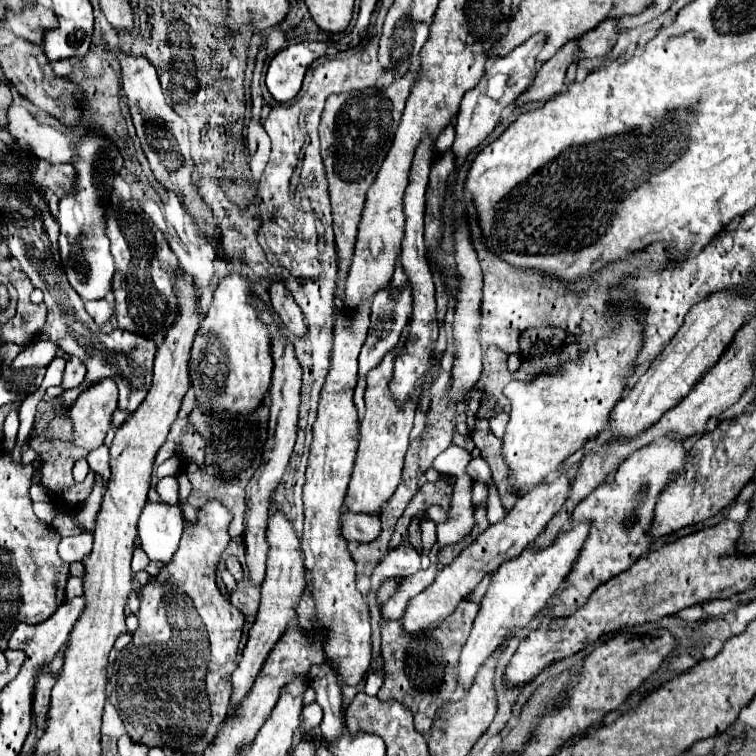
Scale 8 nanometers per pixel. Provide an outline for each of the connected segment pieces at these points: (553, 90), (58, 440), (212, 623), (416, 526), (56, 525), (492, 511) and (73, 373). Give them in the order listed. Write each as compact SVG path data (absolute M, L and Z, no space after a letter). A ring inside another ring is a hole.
M571 41L563 49L559 49L547 63L543 63L543 67L539 69L527 91L519 95L515 105L527 101L547 101L553 95L561 93L565 89L565 71L575 61L575 53L577 53L577 41Z
M59 409L57 417L51 421L49 429L45 429L45 431L51 431L55 435L55 439L53 441L45 441L43 435L39 435L39 437L35 437L31 441L31 447L41 457L41 463L43 463L41 465L41 475L43 475L41 483L53 493L55 503L85 503L85 499L93 491L95 475L89 471L89 475L87 475L87 479L83 483L75 483L75 479L73 479L71 469L73 469L77 459L87 457L87 451L81 449L81 447L71 447L71 443L67 443L67 439L63 439L63 435L71 435L71 421L67 419L67 409Z
M207 501L197 511L195 523L183 523L183 537L173 559L165 563L159 575L155 575L139 591L139 627L133 633L131 649L117 653L113 675L109 677L109 701L119 711L131 739L145 743L147 747L169 747L175 751L189 751L199 755L215 737L219 723L229 715L231 673L237 667L237 651L245 617L219 591L215 583L215 571L221 553L231 539L227 533L231 517L233 515L223 503Z
M422 516L419 519L414 519L409 525L409 539L411 539L411 545L417 549L417 553L421 555L423 553L423 547L421 547L421 530L420 524L422 520L429 518L428 516Z
M64 513L56 515L52 526L62 537L74 536L81 533L81 530L74 524L69 515Z
M489 487L489 497L491 497L491 507L487 509L487 519L491 523L497 523L505 517L505 509L499 501L499 495L495 495L495 487Z
M71 359L69 363L67 363L67 367L65 367L65 375L63 375L63 387L65 389L69 389L69 387L77 387L77 385L81 385L83 383L83 379L85 379L85 367L83 367L83 363L79 361L79 359Z

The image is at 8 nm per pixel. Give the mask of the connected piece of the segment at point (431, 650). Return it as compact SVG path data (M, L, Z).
M461 601L459 607L455 609L455 613L451 617L447 617L437 629L433 629L431 633L427 633L429 637L425 639L425 643L421 639L417 639L415 643L407 643L407 637L399 637L399 621L385 621L383 627L381 627L381 633L383 633L383 659L385 659L385 683L383 687L379 689L377 697L381 701L389 701L389 699L395 699L399 701L401 705L405 705L411 713L413 713L413 719L415 719L415 729L419 733L427 733L431 729L431 723L433 723L433 715L435 711L451 699L451 695L455 693L457 689L457 673L459 673L459 655L461 655L461 649L469 637L469 629L473 625L473 619L479 611L479 605L473 603L473 601Z

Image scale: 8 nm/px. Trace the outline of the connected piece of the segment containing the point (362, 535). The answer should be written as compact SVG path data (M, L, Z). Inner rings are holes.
M343 513L343 537L347 541L359 541L359 543L371 543L381 533L381 521L375 513Z

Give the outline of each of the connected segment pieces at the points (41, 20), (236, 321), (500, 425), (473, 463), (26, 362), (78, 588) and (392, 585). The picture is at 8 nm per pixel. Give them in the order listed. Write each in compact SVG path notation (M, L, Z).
M35 5L35 7L27 7L23 11L23 15L11 15L11 19L7 19L5 27L11 29L17 37L31 41L33 45L43 45L43 31L55 29L57 17L53 11Z
M229 275L221 281L217 287L213 301L209 305L207 317L201 321L193 349L191 349L191 361L189 361L189 379L191 379L191 389L195 391L197 397L197 407L209 415L209 413L229 413L231 417L239 415L251 415L265 399L269 385L271 385L271 371L273 371L273 359L269 351L269 335L267 335L267 325L263 325L257 317L257 311L251 307L249 297L253 291L253 283L241 275Z
M501 413L497 417L493 417L489 423L491 423L491 431L497 435L497 437L503 437L505 435L505 425L509 421L509 415L507 413Z
M473 458L467 465L467 473L469 477L473 477L473 481L481 481L485 485L491 483L490 468L483 458Z
M37 341L35 345L25 347L13 361L11 367L31 367L31 365L47 365L47 343Z
M70 576L66 584L65 594L67 599L82 596L83 595L82 578Z
M393 579L393 581L383 583L383 587L379 589L379 601L381 601L381 603L385 603L385 601L387 601L395 591L397 591L399 583L401 583L401 579Z

